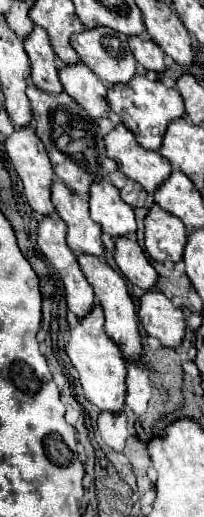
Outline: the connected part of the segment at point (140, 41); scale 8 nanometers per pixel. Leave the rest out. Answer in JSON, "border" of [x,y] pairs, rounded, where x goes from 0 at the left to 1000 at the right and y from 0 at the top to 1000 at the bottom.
{"border":[[[647,68],[627,72],[627,83],[637,83],[637,99],[657,103],[667,118],[725,133],[725,137],[804,137],[804,99],[725,72],[706,68]]]}

